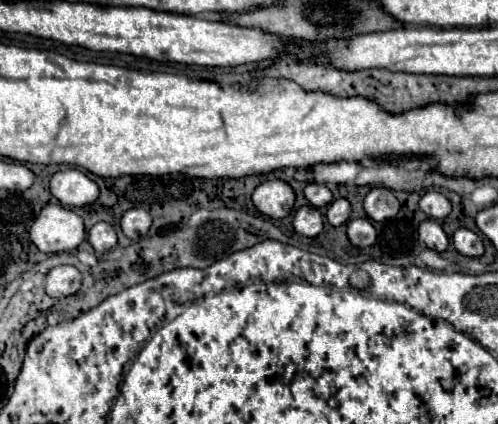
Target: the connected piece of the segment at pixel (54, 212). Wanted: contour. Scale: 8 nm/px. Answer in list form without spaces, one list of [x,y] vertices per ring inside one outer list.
[[[46,205],[30,227],[32,243],[44,253],[72,251],[84,237],[86,229],[82,217],[62,205]]]

